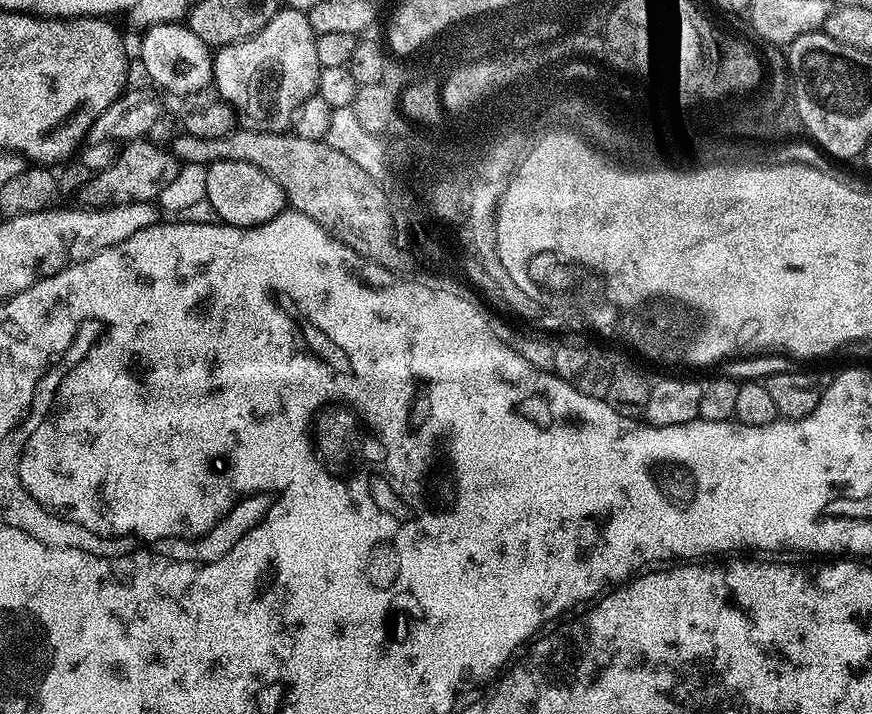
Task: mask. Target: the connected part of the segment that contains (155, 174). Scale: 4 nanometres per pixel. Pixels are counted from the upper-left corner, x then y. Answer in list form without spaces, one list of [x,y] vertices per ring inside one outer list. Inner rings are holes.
[[[141,138],[129,140],[119,149],[114,163],[101,172],[95,173],[84,184],[80,196],[85,205],[93,208],[103,208],[113,204],[147,204],[155,201],[167,190],[168,184],[176,180],[176,175],[182,169],[181,161],[167,147],[159,148],[151,144],[151,139]]]

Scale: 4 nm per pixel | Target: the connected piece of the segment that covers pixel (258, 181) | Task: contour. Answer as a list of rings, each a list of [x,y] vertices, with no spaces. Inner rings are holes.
[[[223,160],[207,165],[205,172],[208,173],[204,176],[203,199],[214,206],[217,217],[225,224],[233,224],[236,228],[256,228],[285,211],[286,189],[250,162]]]

